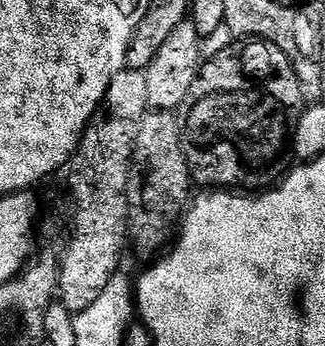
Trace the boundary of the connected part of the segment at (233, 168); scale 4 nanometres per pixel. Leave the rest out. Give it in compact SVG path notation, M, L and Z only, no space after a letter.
M266 38L233 40L221 50L225 58L206 61L197 73L191 92L179 107L177 123L181 147L189 165L192 181L201 188L220 188L230 192L261 192L272 187L286 173L281 161L290 149L293 131L307 109L293 61Z

